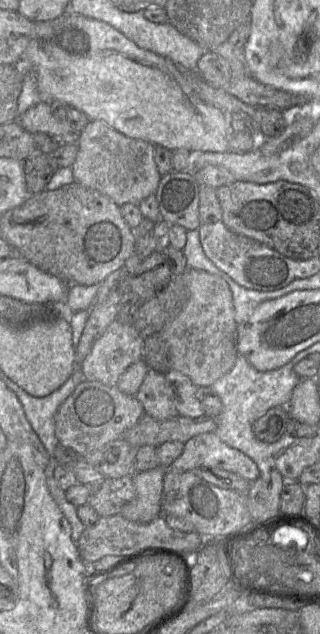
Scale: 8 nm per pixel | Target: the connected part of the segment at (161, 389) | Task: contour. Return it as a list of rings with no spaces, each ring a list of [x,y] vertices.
[[[149,369],[135,397],[142,404],[145,415],[153,419],[167,420],[178,416],[173,392],[163,373]]]

